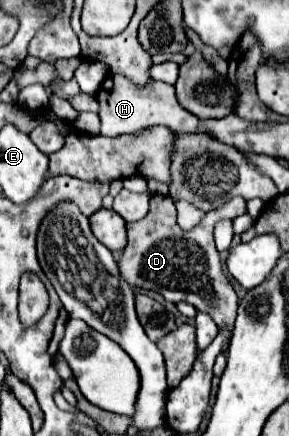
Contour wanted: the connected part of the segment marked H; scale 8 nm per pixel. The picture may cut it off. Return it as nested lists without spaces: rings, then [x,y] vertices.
[[[108,74],[98,92],[100,94],[96,94],[96,100],[100,104],[98,116],[100,116],[100,134],[102,136],[134,134],[134,132],[140,132],[144,128],[158,126],[158,124],[168,126],[176,134],[184,134],[184,132],[196,132],[196,126],[200,124],[200,120],[196,116],[192,116],[190,112],[180,108],[180,104],[176,102],[176,96],[174,96],[174,86],[164,84],[164,82],[152,82],[150,86],[140,90],[128,78]]]

